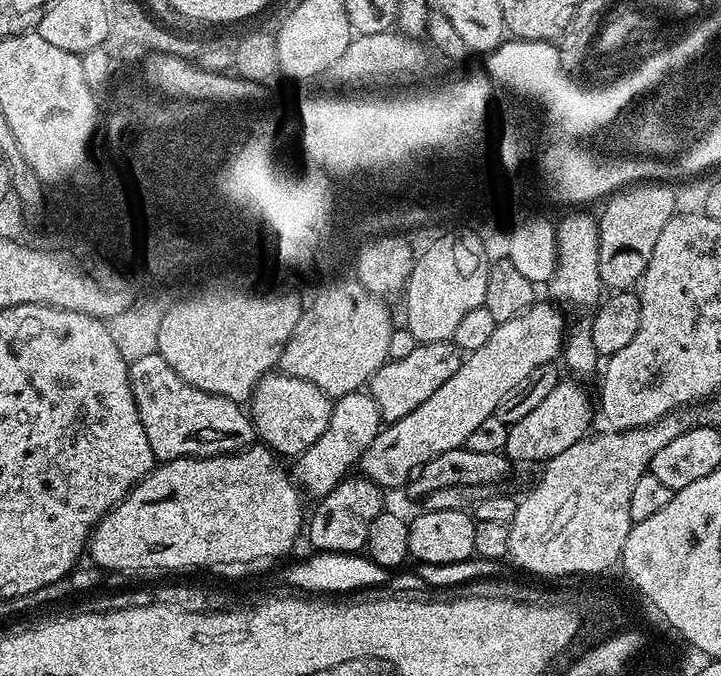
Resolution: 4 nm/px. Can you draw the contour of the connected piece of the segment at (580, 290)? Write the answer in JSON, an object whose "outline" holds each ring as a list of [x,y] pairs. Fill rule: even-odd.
{"outline":[[[584,210],[572,213],[556,224],[556,269],[546,285],[551,299],[557,305],[573,304],[576,308],[592,310],[602,299],[602,285],[598,274],[598,234],[600,225],[597,217],[587,216]]]}

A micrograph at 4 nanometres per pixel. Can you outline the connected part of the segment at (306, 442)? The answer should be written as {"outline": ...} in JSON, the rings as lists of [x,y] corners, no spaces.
{"outline":[[[276,370],[256,383],[250,401],[250,419],[257,437],[267,447],[281,457],[295,458],[314,446],[318,438],[322,438],[330,422],[332,405],[330,397],[318,390],[314,382],[306,382],[302,378],[294,378]]]}

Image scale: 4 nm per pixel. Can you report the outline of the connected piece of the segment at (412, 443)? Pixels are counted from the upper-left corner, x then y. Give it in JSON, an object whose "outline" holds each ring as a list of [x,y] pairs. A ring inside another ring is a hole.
{"outline":[[[533,302],[522,314],[497,324],[486,346],[481,346],[479,350],[467,353],[463,357],[458,370],[454,370],[454,378],[446,378],[446,382],[442,382],[442,386],[438,386],[438,390],[434,390],[434,394],[430,394],[430,398],[426,398],[422,406],[410,410],[406,418],[398,418],[387,426],[381,427],[378,438],[370,442],[370,450],[362,454],[358,465],[359,471],[368,479],[373,480],[382,490],[403,489],[408,481],[420,471],[423,464],[438,458],[438,454],[446,454],[446,450],[465,447],[472,431],[484,419],[496,415],[498,402],[502,402],[506,394],[510,394],[519,384],[526,382],[526,378],[530,378],[535,368],[553,363],[561,355],[566,339],[566,324],[564,328],[564,316],[560,313],[563,311],[555,303],[540,303]]]}

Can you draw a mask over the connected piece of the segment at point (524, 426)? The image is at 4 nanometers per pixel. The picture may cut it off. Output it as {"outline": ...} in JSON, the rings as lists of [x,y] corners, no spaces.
{"outline":[[[561,379],[560,383],[550,390],[542,403],[531,414],[526,414],[518,422],[514,422],[506,434],[506,446],[503,453],[509,461],[516,460],[540,460],[547,462],[554,458],[554,454],[562,454],[562,450],[570,450],[574,442],[585,439],[589,435],[588,427],[592,424],[592,408],[594,412],[594,400],[584,393],[584,388],[575,379]]]}

